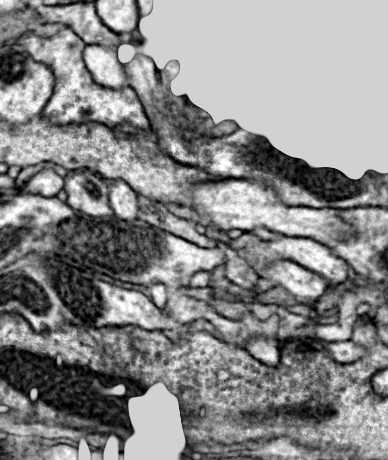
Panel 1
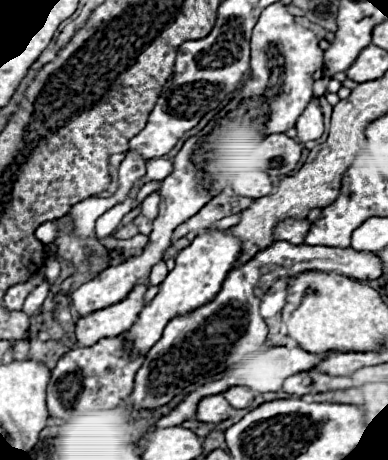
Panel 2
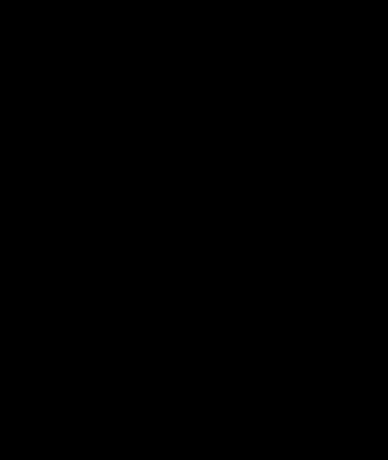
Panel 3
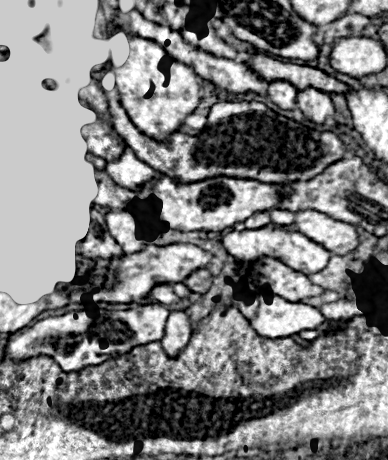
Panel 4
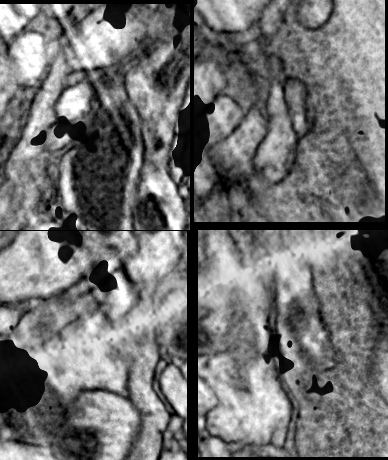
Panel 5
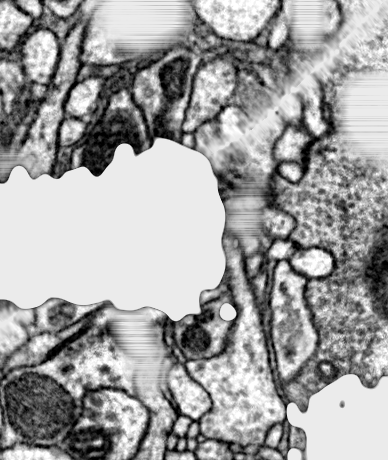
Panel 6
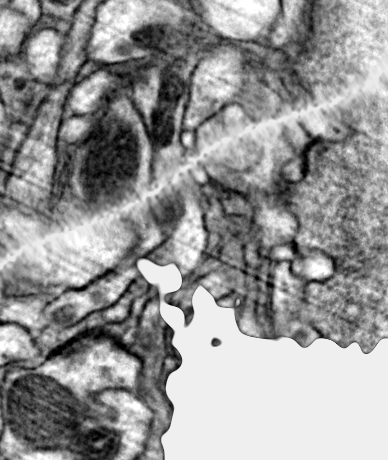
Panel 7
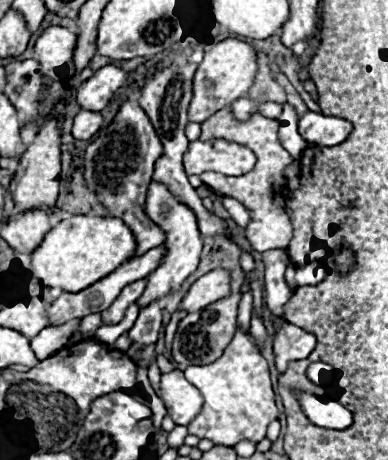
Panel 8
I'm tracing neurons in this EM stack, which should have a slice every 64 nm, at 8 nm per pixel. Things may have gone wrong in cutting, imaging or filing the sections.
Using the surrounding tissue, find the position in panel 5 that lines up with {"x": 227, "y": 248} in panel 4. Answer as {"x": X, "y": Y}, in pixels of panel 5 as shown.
{"x": 204, "y": 195}

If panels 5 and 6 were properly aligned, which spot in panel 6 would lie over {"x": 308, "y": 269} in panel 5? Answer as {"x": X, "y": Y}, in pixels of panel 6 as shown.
{"x": 303, "y": 275}

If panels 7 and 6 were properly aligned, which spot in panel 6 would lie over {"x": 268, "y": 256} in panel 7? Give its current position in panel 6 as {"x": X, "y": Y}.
{"x": 267, "y": 255}

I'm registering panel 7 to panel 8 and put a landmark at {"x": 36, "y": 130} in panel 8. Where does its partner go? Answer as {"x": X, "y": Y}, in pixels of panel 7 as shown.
{"x": 30, "y": 133}

